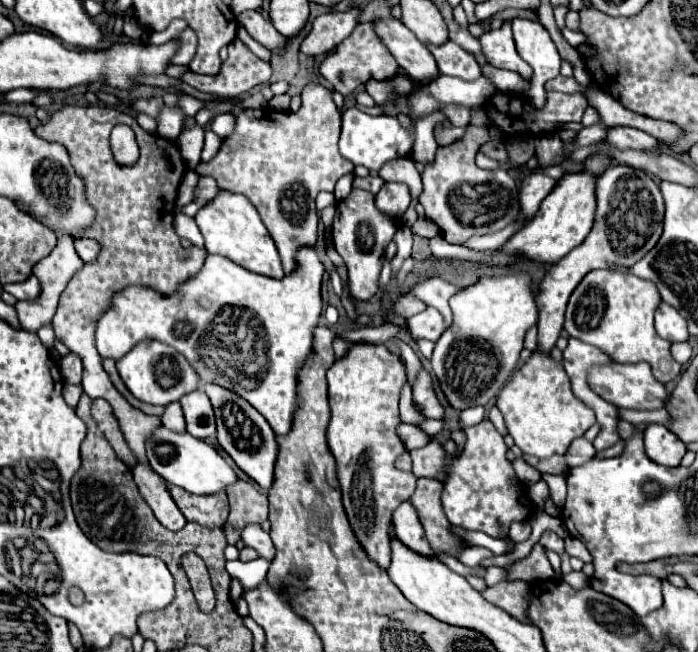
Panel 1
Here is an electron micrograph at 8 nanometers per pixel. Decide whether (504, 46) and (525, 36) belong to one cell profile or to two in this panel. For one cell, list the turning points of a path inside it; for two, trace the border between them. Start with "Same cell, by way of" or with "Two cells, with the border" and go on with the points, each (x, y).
Two cells, with the border (511, 21), (513, 37), (515, 40), (515, 45), (518, 54), (524, 62), (527, 62), (527, 65), (531, 66), (531, 71), (533, 73), (531, 79)

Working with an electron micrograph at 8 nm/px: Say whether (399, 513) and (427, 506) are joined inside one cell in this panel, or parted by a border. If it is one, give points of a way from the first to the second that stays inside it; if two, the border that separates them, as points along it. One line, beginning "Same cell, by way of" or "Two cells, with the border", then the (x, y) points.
Two cells, with the border (410, 499), (419, 512), (426, 538), (435, 555)

